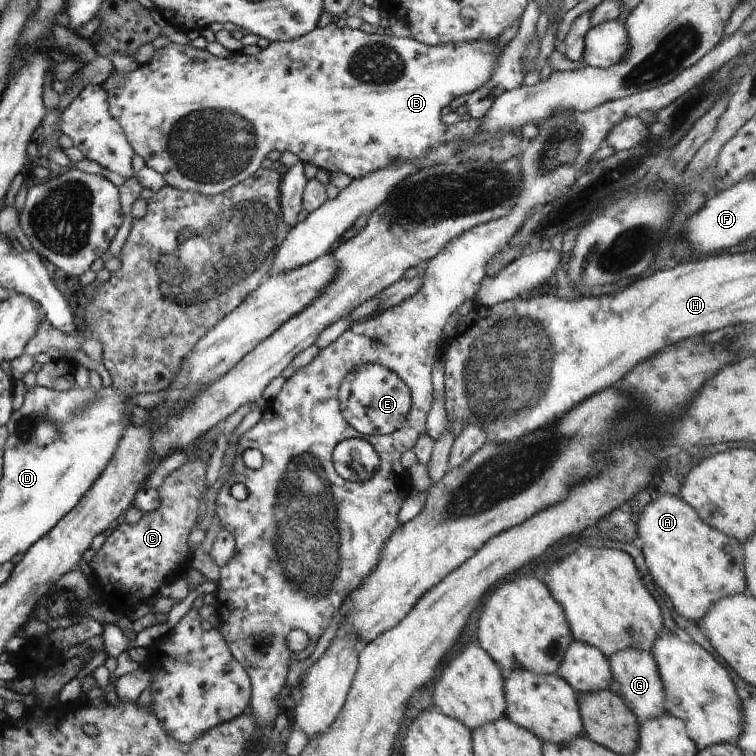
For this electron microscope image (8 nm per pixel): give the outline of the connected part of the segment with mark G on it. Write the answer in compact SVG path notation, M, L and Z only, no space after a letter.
M622 650L609 658L613 681L610 690L625 702L639 720L658 718L668 714L664 706L664 686L658 674L658 666L650 651Z

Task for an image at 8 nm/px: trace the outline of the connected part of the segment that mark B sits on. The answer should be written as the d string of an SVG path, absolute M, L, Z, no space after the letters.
M334 20L326 27L316 27L314 30L312 30L312 32L309 32L300 38L296 38L296 40L271 42L267 48L262 49L261 52L256 54L256 56L250 56L249 54L243 52L232 52L228 58L218 58L217 56L210 54L207 50L198 50L198 48L194 48L194 46L190 46L190 44L166 44L164 48L157 48L156 52L152 54L152 58L150 58L148 62L140 64L139 67L134 70L134 72L128 72L128 74L114 74L112 72L107 81L102 83L102 86L104 90L106 90L106 94L108 94L108 112L110 112L112 118L114 118L114 120L116 120L116 122L122 126L122 130L124 130L124 134L126 134L126 138L128 138L130 146L132 146L134 152L138 154L142 160L144 160L145 166L149 166L151 169L159 172L162 175L162 178L164 178L166 181L166 185L171 186L172 188L177 188L178 190L183 190L184 192L199 192L204 196L216 196L225 190L230 190L230 188L233 186L244 182L246 178L252 176L252 174L254 174L260 168L260 164L262 164L263 159L265 159L266 156L272 152L272 150L278 150L278 152L281 153L288 150L288 152L292 152L294 156L298 156L299 160L304 164L312 164L313 166L316 166L316 168L327 170L330 173L342 172L342 174L350 176L352 180L358 180L358 178L362 178L362 176L366 176L366 174L370 174L370 172L374 172L374 170L380 170L380 168L388 168L388 166L396 166L396 164L404 164L404 162L414 162L414 160L424 160L428 152L432 152L436 146L440 146L440 144L444 144L444 142L450 142L452 140L454 140L454 142L468 142L468 140L476 140L476 138L478 138L478 134L480 134L482 119L476 120L472 118L465 118L463 121L453 125L445 125L441 120L442 108L444 108L444 106L448 106L454 98L470 94L477 88L480 88L480 86L484 86L484 84L490 80L490 76L494 74L494 70L496 70L496 66L498 66L500 54L502 54L502 49L499 50L496 47L497 42L498 40L490 40L490 42L486 42L486 40L476 40L476 42L464 42L464 44L440 44L438 46L426 46L426 44L418 42L418 40L415 38L396 37L389 31L379 31L377 33L370 34L364 33L360 29L349 28L346 24L344 24L344 27L338 27Z

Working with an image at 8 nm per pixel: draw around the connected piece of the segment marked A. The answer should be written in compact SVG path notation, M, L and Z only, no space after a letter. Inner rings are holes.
M662 494L660 498L644 506L638 516L638 538L642 542L640 548L650 576L666 592L678 614L688 620L699 624L720 598L748 593L744 576L743 545L735 538L708 526L681 497Z

